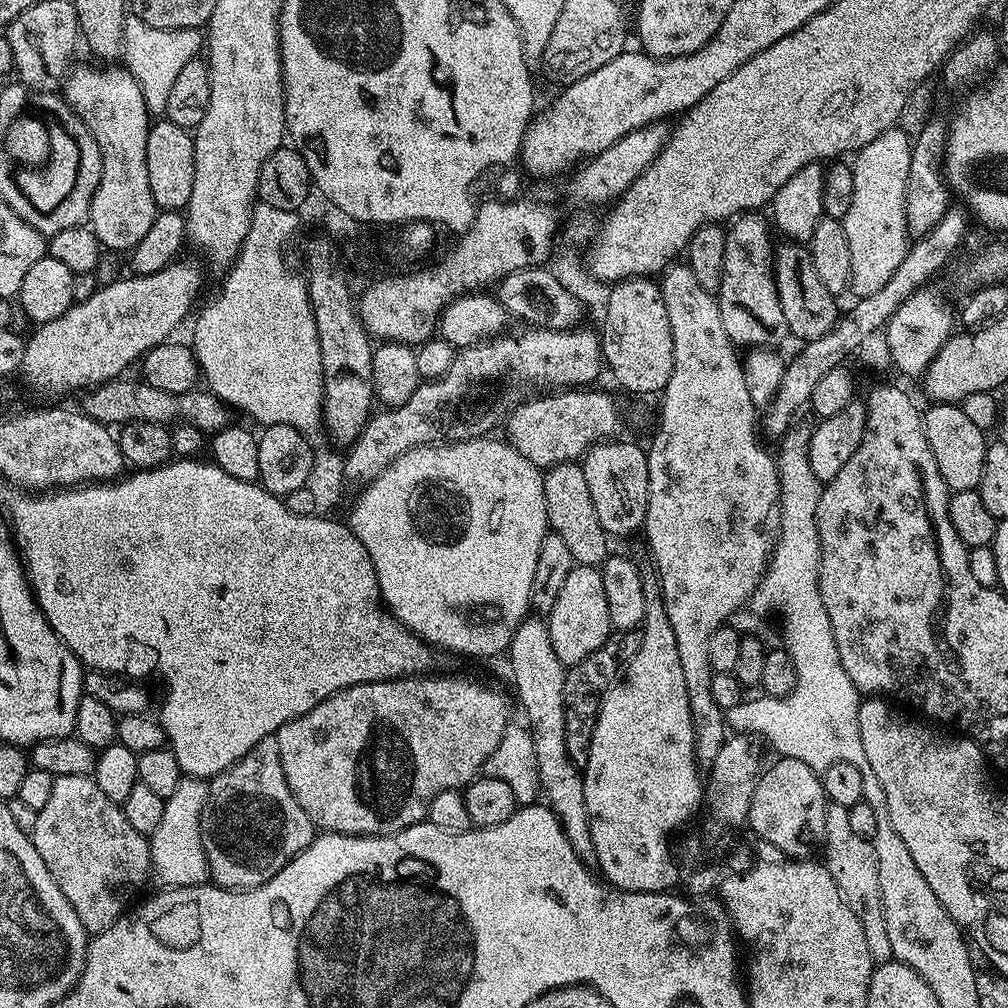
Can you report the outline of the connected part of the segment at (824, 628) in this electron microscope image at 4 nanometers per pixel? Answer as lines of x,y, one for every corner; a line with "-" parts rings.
793,426
784,433
782,439
779,441
780,452
778,451
778,467
780,469
780,502
778,505
778,520
780,516
780,532
778,528
778,535
775,537
772,554
768,561
768,568
764,572
764,576
760,580
760,584
756,587
756,593
752,596
750,601
750,608
756,612
780,612
780,616
784,619
784,640
782,640
783,647
788,649
790,658
794,658
794,666
796,667
796,685
789,696
765,696
763,694
757,695
757,700
752,698
745,698
738,706
727,709
726,724
729,729
735,730
740,734
758,734
754,732
761,732
766,739
772,743
772,748
776,754
780,756
789,756
790,758
798,758
798,762
806,762
806,766
823,770
834,766
834,762
850,762
850,766
858,766
858,770
862,774
862,790
864,791
864,798
870,806
874,806
874,810
878,813
887,813
886,806
886,790
882,790
882,782
878,782
878,774
874,774
874,769
870,766
870,761
866,759
866,750
862,750
862,734
858,730
858,710
860,709
860,702
862,699
861,693
857,692
854,682
850,682
850,678
846,674
846,670
842,670
842,662
838,658
838,646
834,646
834,630
830,630
830,618
826,615
826,606
822,604
822,594
818,590
818,572
820,570
820,539
818,538
818,522
816,515
818,514
818,498
820,497
820,490
822,481
814,474
814,470
810,468
810,454
808,453
808,443
812,437
811,431
806,427
799,428

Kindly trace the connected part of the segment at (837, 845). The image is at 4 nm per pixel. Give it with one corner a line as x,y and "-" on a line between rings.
829,803
822,852
828,855
826,867
830,878
834,878
842,898
846,898
850,910
858,914
858,922
862,922
862,931
866,934
866,946
870,946
873,961
883,962
893,959
890,938
886,935
882,886
878,886
878,850
874,850
871,840
858,838
858,834
854,834
847,808

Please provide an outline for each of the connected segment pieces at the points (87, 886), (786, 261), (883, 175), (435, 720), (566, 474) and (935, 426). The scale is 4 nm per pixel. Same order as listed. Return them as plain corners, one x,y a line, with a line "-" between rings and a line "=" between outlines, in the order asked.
57,776
46,806
36,814
30,835
42,862
46,862
46,870
50,870
56,880
58,890
66,894
66,902
74,906
74,914
78,914
82,926
90,934
112,926
133,903
132,896
139,897
140,887
150,880
152,855
148,849
149,837
138,834
138,830
126,822
123,807
110,802
110,798
98,790
91,776
=
787,238
781,239
775,245
772,265
776,271
778,302
782,306
782,318
786,322
789,333
793,337
796,335
800,342
822,338
836,324
838,300
812,273
814,262
807,243
=
897,126
887,128
874,142
855,153
851,161
854,174
854,202
842,221
846,242
850,242
851,291
867,294
882,290
894,270
908,253
910,233
906,222
906,188
912,161
913,141
=
417,674
402,676
398,680
379,680
373,684
355,684
335,692
330,698
318,702
314,710
286,722
274,733
278,742
278,758
281,759
282,770
286,782
298,798
298,806
306,810
313,825
325,832
341,832
347,836
389,836
392,832
401,832
411,824
421,823
427,817
430,802
442,794
442,790
460,790
472,783
481,775
486,758
494,754
498,741
506,726
510,723
508,716
508,700
496,688
488,684
479,684
476,680
467,680
464,676
436,676
437,674
=
579,463
556,464
544,472
544,493
546,494
546,510
548,526
557,532
566,542
570,554
577,564
603,565
610,555
608,543
610,537
604,531
602,522
598,522
598,510
594,510
594,501
590,498
590,490
586,487
586,474
=
933,403
929,412
923,413
926,442
934,462
938,462
939,479
945,489
952,492
974,492
982,482
982,466
986,458
989,441
970,418
966,418
960,404

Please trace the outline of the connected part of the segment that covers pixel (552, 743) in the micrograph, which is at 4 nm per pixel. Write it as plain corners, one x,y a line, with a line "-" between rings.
532,614
514,630
506,653
512,667
512,680
516,683
516,696
524,707
523,719
528,733
534,738
534,758
538,766
540,790
547,807
558,818
566,838
586,866
596,864
596,851
590,834
590,818
586,810
586,794
581,769
568,753
568,723
564,705
566,666
554,654
554,642
550,642
547,619

